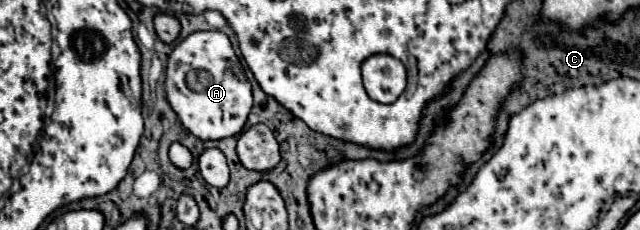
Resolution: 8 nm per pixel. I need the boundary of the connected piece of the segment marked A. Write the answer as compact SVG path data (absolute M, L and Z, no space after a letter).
M195 31L173 49L167 65L165 93L183 127L203 141L237 135L253 106L251 83L229 37L221 31Z

